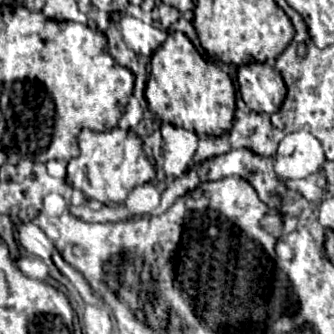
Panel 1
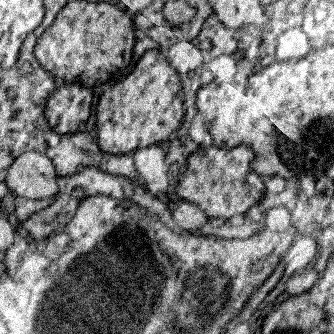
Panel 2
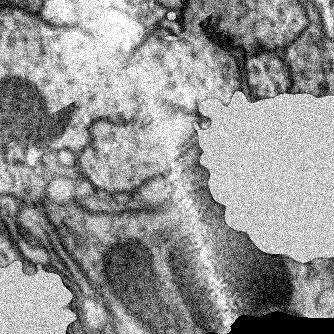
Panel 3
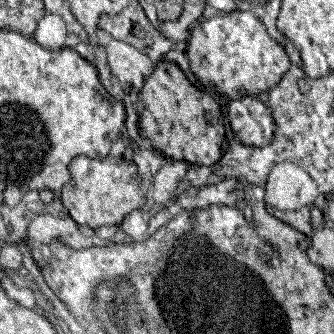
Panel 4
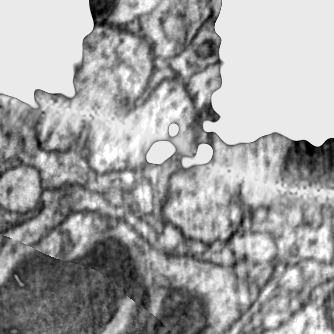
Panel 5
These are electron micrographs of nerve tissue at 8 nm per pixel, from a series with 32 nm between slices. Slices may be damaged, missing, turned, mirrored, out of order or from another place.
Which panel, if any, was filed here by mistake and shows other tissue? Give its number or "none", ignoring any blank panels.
none

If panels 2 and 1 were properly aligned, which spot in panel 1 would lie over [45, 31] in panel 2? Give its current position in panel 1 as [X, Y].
[283, 11]

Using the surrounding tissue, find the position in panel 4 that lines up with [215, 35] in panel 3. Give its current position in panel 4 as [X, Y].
[197, 82]

